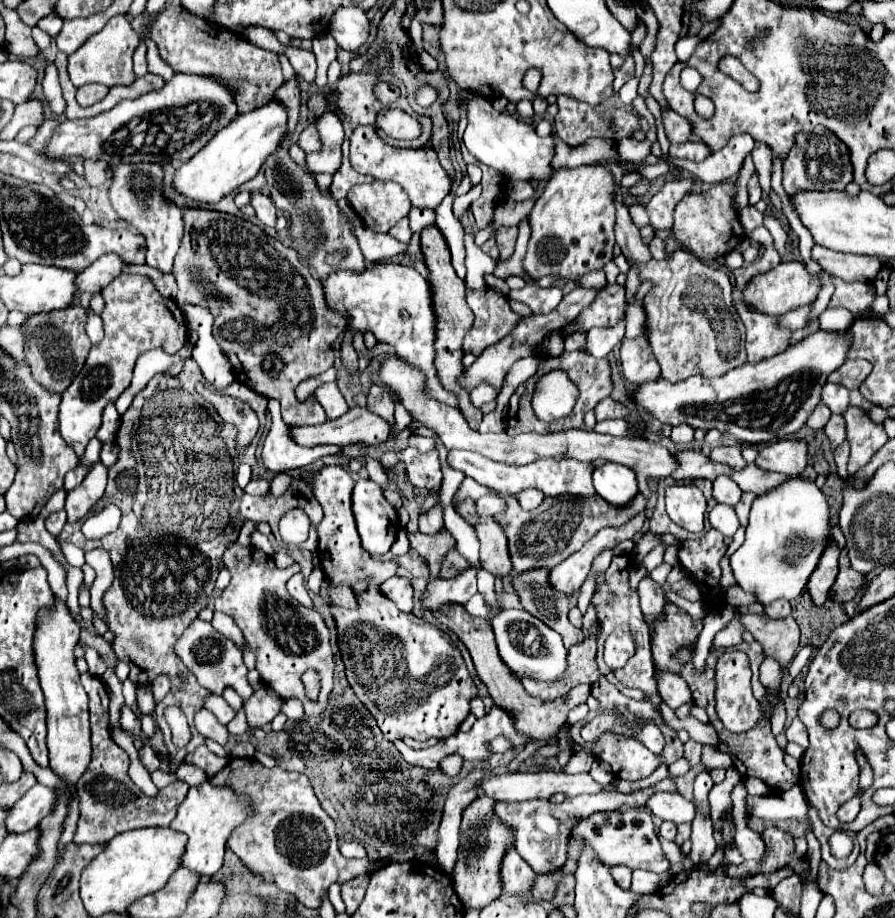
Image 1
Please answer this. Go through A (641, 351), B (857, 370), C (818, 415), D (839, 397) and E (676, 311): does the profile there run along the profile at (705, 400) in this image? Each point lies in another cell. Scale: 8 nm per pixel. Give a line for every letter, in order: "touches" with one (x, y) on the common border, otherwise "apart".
A: touches (648, 381)
B: touches (835, 369)
C: touches (812, 412)
D: touches (822, 390)
E: touches (701, 376)

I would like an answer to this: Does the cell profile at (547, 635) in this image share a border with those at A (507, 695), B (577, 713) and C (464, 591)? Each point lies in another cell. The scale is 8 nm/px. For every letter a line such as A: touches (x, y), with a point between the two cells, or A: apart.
A: touches (500, 656)
B: apart
C: apart

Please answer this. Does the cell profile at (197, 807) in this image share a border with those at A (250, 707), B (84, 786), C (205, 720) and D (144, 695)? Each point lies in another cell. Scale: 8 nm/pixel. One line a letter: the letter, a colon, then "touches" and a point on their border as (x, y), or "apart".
A: apart
B: touches (178, 806)
C: apart
D: apart

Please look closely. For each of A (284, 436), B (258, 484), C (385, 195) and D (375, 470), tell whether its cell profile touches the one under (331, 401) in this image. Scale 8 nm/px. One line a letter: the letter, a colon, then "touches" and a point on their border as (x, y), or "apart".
A: apart
B: apart
C: apart
D: apart

